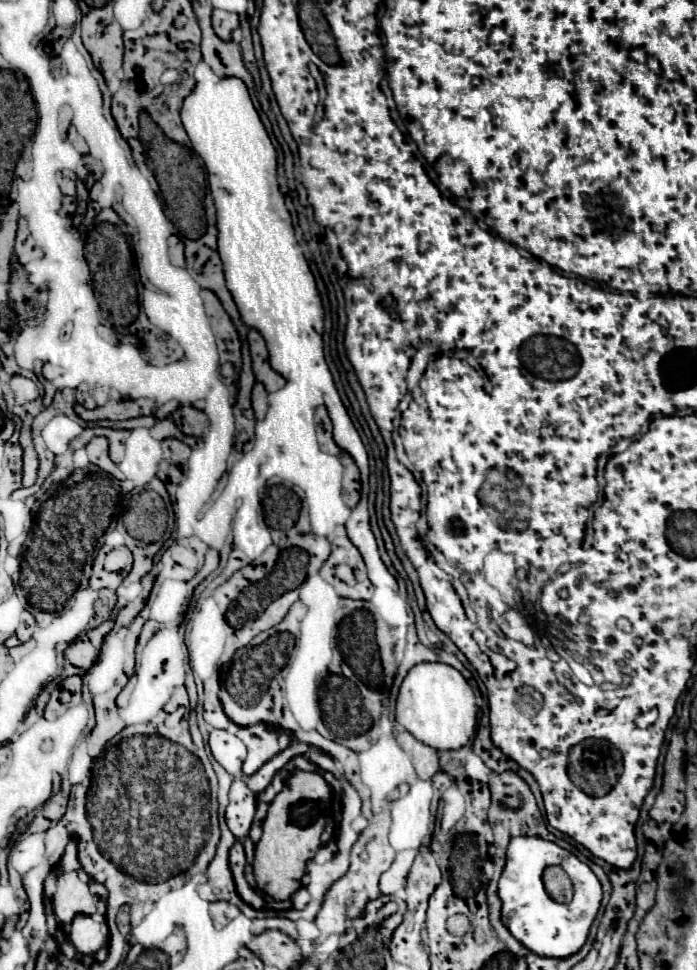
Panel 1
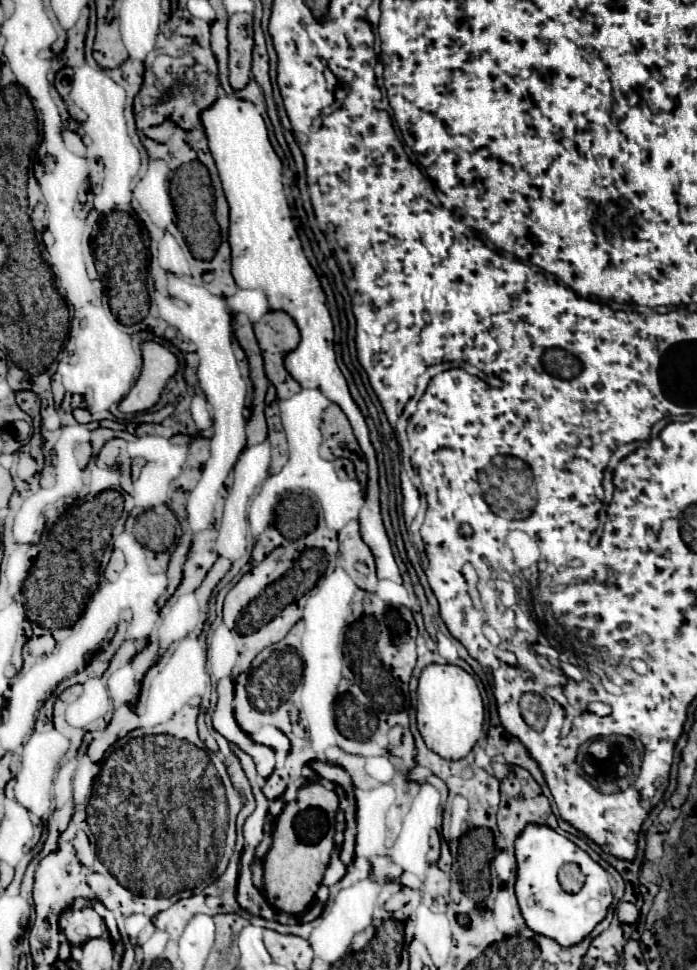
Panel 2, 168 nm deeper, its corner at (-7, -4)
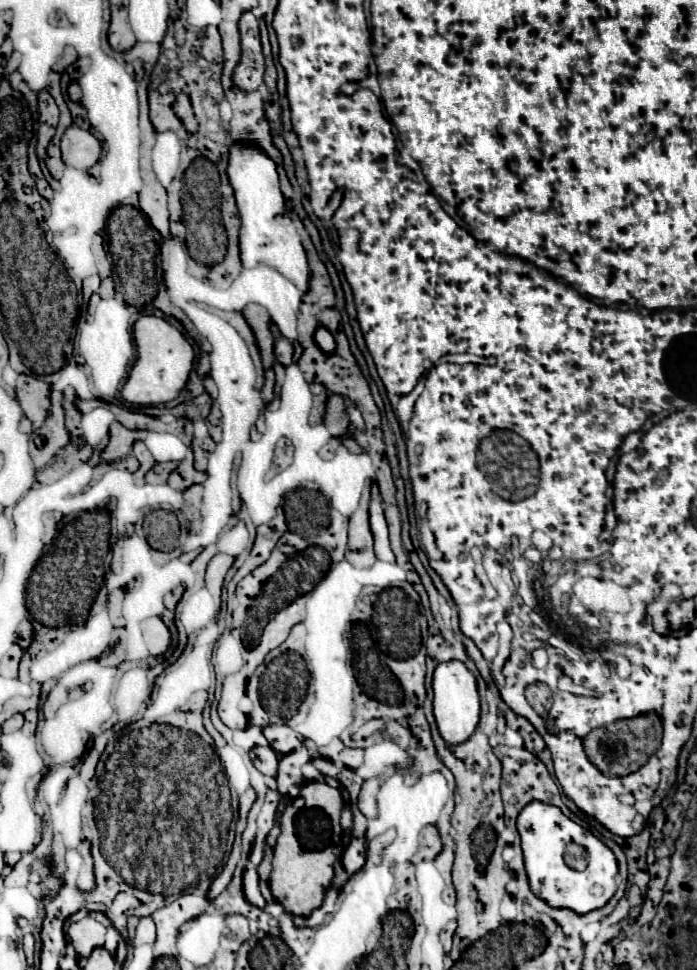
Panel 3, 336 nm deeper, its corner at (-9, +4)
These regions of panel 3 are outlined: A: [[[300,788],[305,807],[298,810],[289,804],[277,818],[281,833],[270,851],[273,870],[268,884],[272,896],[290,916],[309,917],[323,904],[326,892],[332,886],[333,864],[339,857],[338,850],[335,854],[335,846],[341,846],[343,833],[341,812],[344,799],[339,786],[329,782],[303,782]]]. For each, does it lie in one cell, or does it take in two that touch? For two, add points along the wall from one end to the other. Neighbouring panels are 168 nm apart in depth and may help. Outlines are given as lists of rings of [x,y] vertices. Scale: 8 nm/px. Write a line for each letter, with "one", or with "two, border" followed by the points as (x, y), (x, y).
A: one

